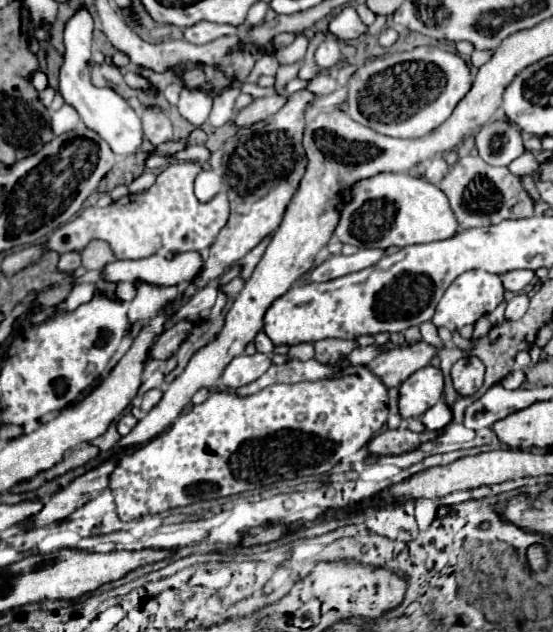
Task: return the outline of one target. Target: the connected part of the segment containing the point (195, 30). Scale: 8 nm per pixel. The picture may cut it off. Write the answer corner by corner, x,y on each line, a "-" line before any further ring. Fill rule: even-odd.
199,21
187,29
183,29
183,39
193,45
205,45
209,41
215,41
225,35
237,35
237,27
233,25
217,25
209,21

